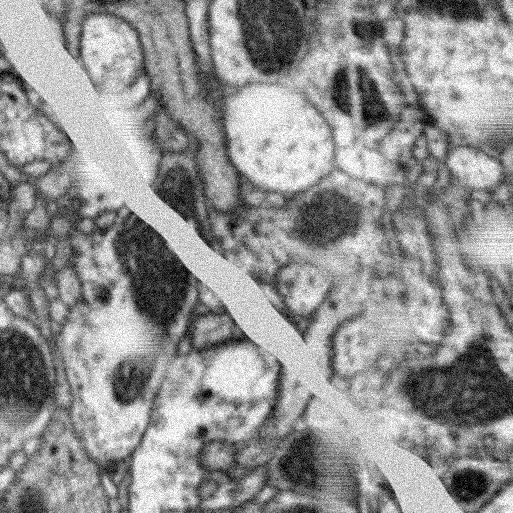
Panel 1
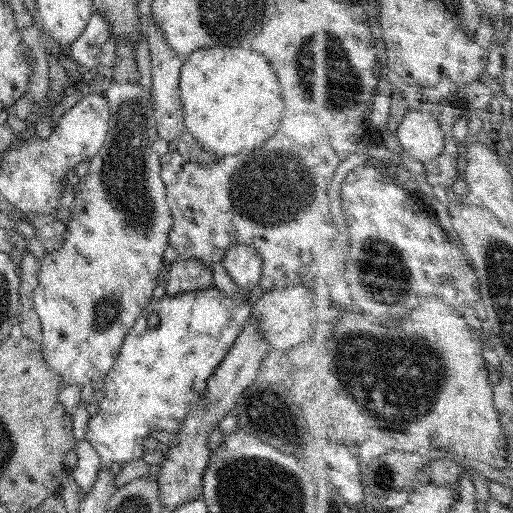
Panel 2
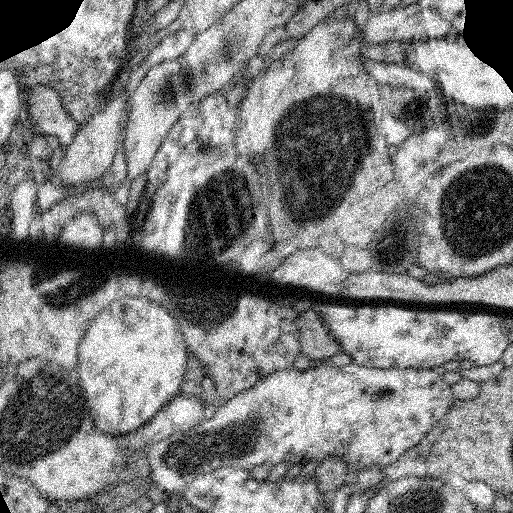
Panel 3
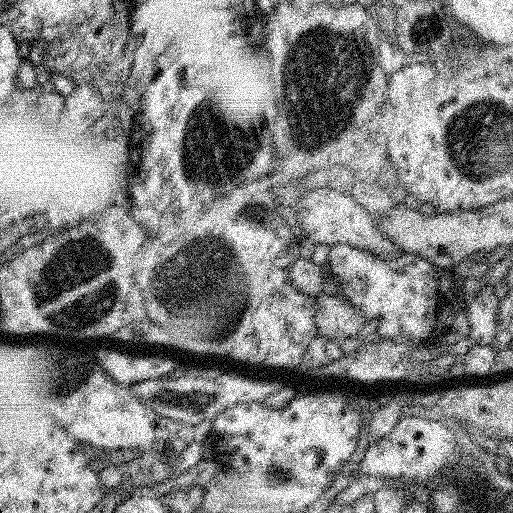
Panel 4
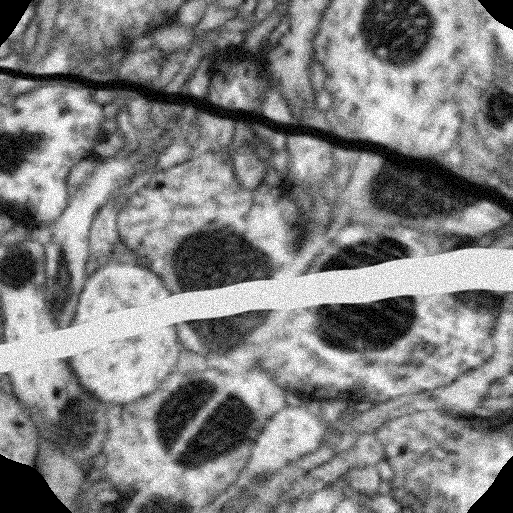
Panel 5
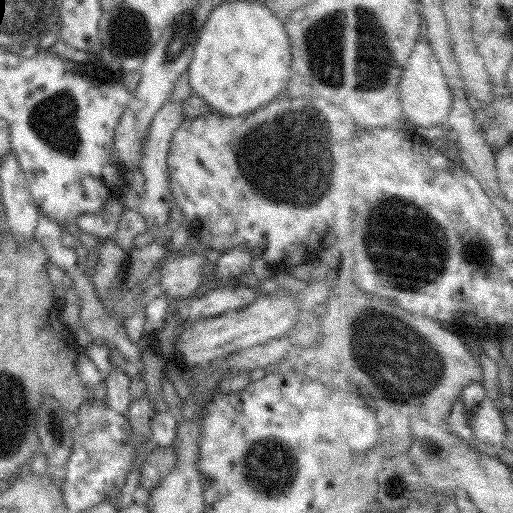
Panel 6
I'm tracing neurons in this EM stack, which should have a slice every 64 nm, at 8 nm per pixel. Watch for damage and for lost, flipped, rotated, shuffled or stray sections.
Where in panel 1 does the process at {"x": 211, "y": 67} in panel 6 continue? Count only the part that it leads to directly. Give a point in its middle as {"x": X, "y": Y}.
{"x": 282, "y": 142}

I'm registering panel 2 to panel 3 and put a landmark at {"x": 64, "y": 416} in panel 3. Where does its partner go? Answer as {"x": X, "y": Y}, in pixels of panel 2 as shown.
{"x": 219, "y": 21}

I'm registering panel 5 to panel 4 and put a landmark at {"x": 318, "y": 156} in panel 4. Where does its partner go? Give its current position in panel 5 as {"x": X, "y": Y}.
{"x": 368, "y": 178}

